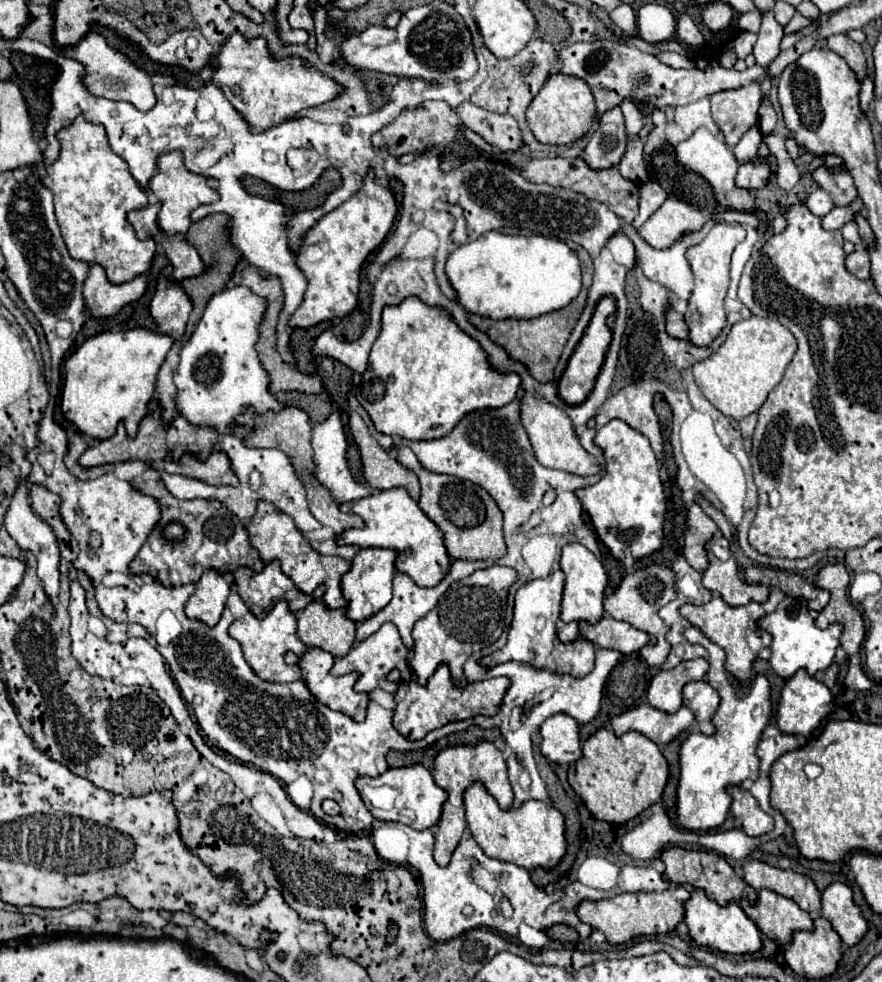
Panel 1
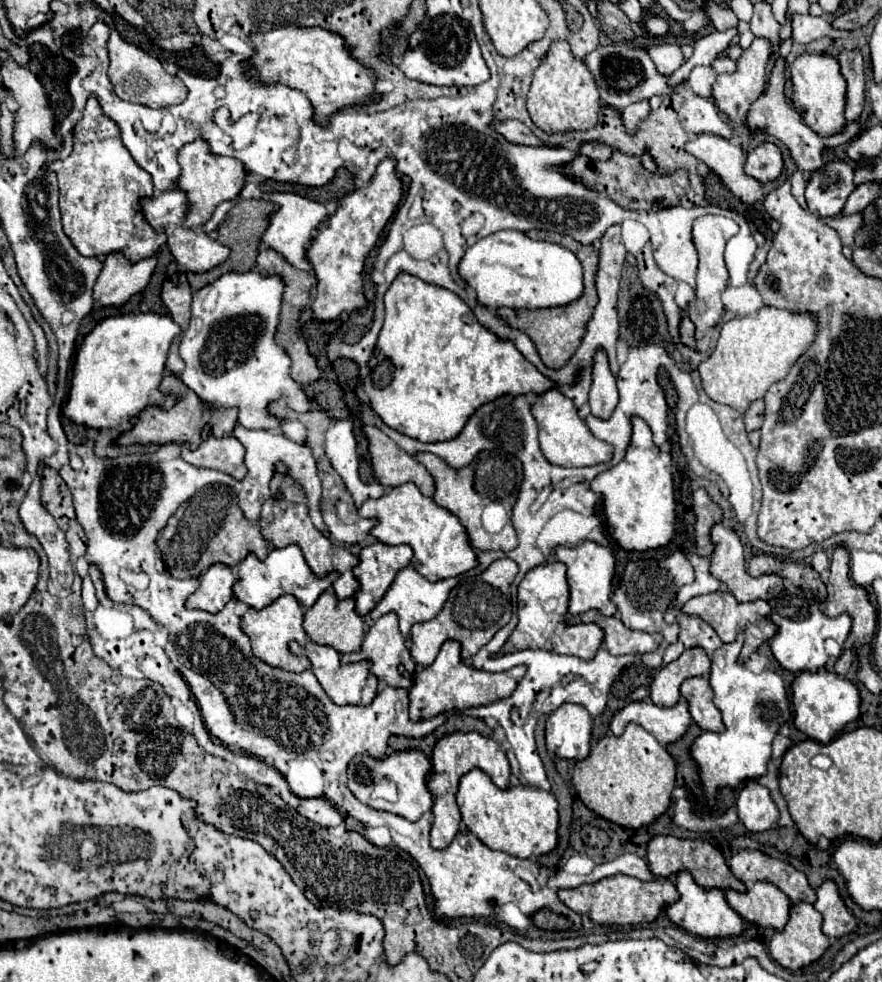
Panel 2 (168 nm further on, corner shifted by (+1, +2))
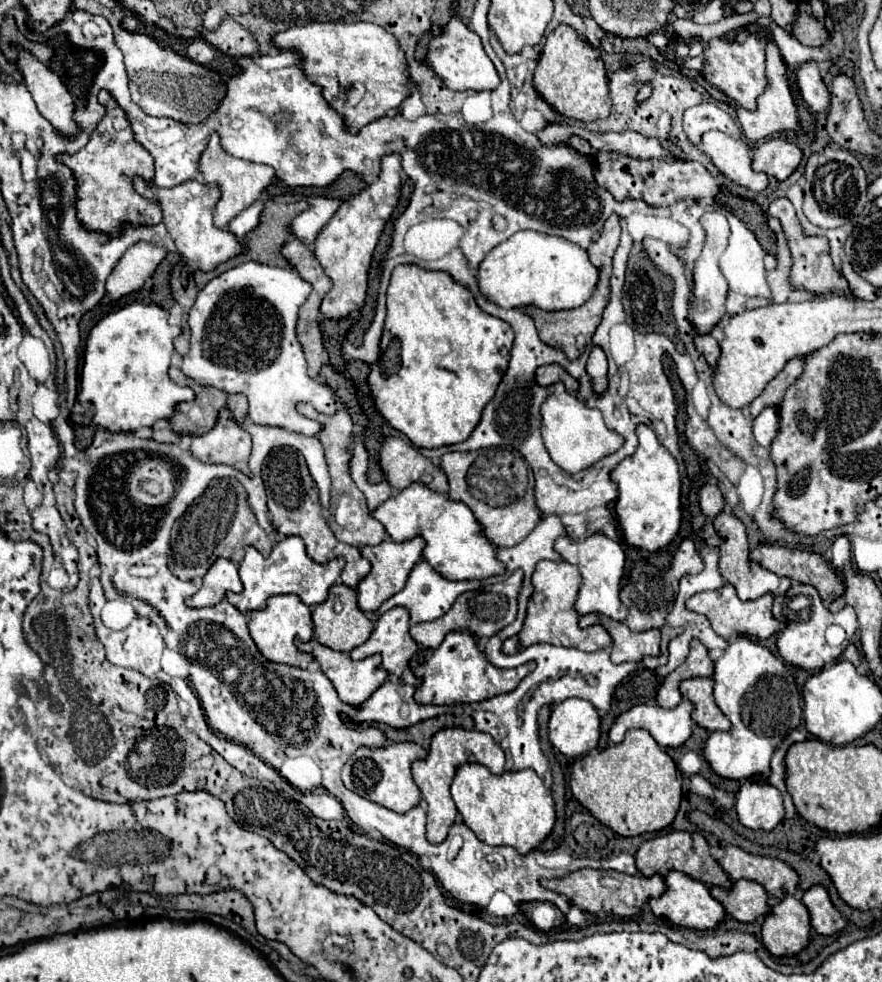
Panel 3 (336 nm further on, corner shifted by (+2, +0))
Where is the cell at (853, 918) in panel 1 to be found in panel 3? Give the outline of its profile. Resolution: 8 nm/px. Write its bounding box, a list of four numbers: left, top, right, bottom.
[801,885,847,935]

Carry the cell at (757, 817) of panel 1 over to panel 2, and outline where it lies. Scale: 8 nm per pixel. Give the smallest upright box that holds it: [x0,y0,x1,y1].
[736,781,778,833]

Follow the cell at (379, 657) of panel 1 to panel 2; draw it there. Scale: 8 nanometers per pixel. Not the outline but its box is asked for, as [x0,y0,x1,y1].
[342,613,412,687]

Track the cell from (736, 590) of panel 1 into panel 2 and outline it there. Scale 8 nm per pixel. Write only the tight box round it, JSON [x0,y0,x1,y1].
[710,523,782,601]

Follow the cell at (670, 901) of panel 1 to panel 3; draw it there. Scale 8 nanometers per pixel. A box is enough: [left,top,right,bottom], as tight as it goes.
[541,869,667,917]

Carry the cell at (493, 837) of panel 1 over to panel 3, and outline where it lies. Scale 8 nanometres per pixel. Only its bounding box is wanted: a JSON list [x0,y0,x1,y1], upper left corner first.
[451,763,555,855]

